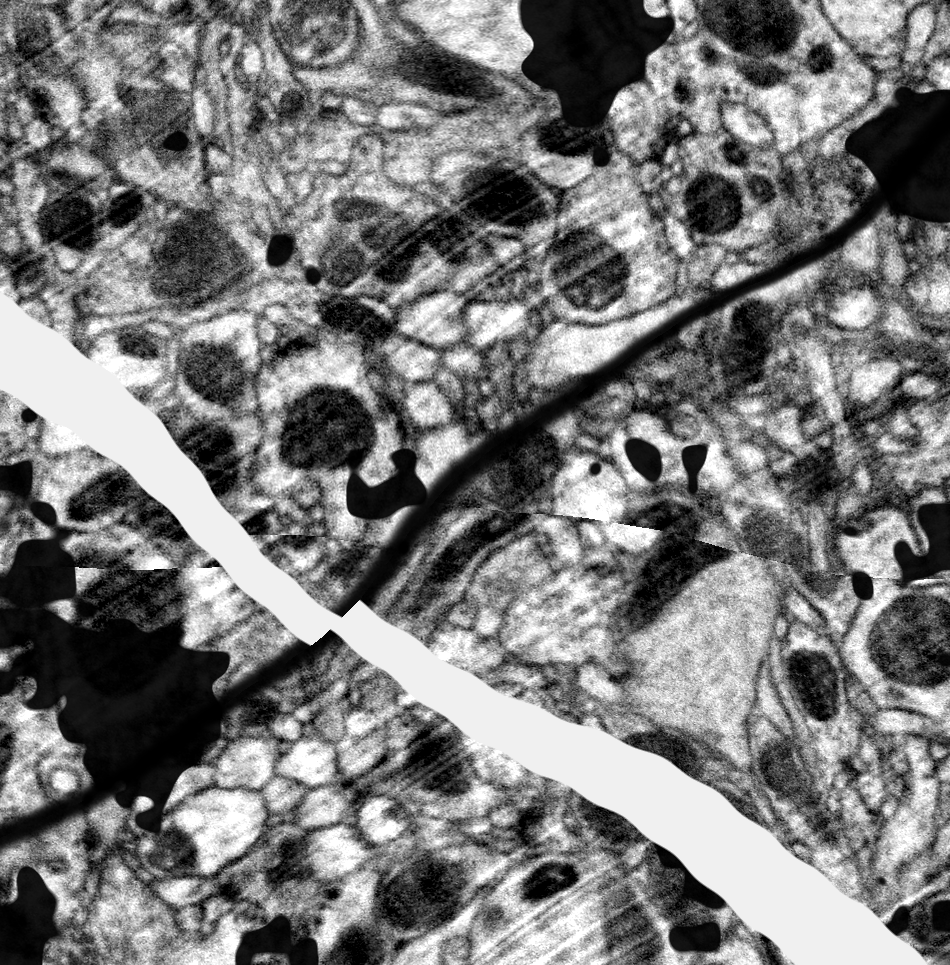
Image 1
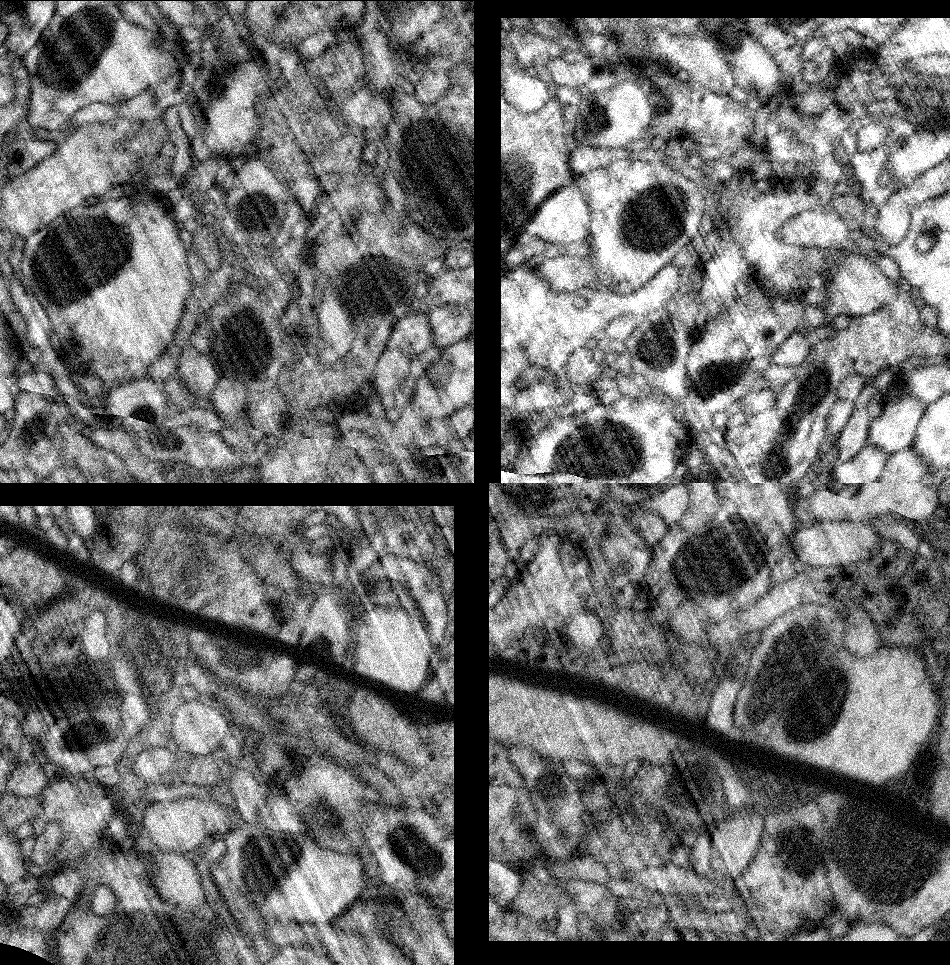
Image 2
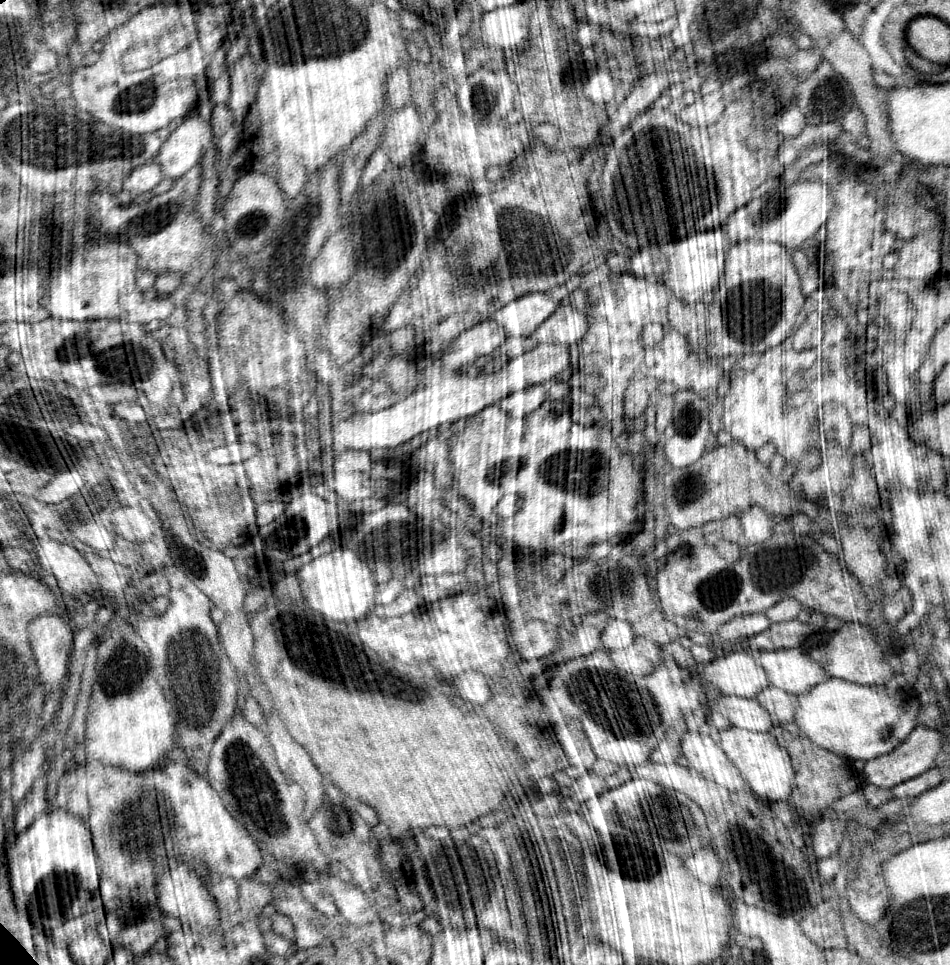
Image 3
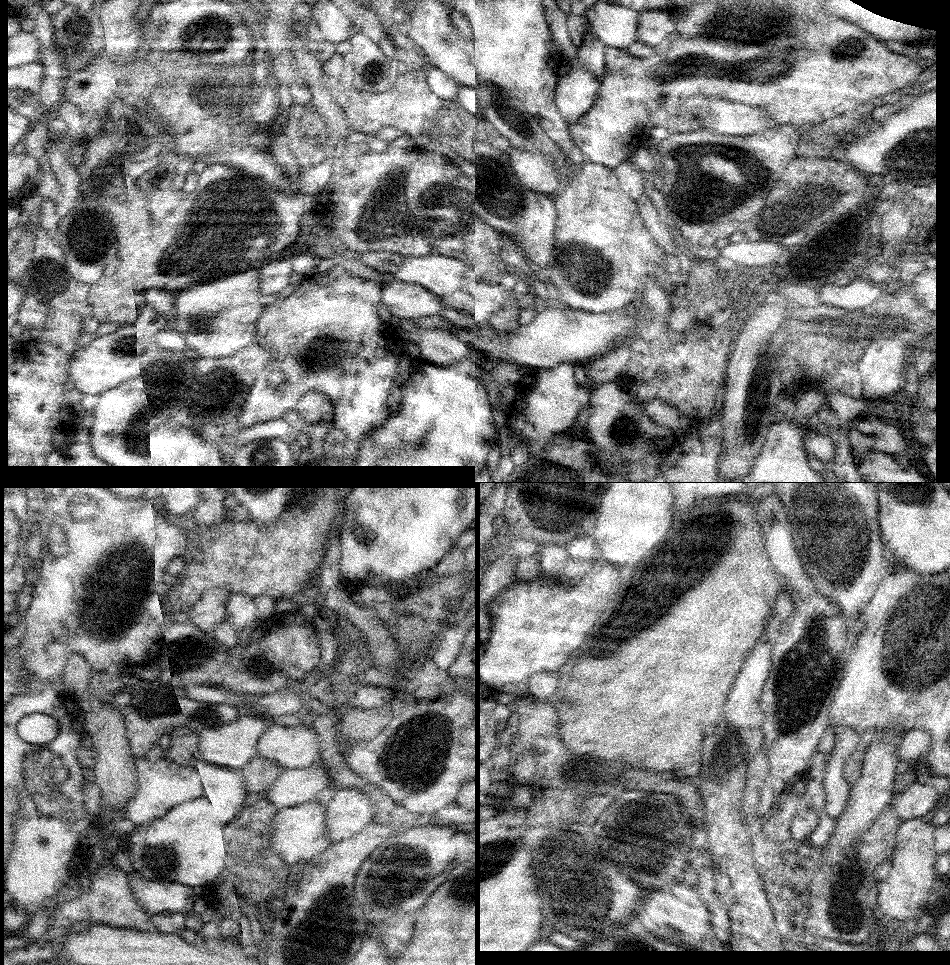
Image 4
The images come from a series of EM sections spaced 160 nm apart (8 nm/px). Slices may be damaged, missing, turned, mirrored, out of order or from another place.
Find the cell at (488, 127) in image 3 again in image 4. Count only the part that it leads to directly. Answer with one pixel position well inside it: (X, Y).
(411, 107)

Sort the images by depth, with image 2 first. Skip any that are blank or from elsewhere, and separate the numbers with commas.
2, 3, 4, 1

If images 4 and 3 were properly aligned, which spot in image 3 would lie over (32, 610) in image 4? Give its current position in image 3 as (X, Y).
(887, 415)

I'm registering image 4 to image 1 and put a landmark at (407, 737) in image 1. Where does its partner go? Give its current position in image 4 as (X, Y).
(400, 727)

